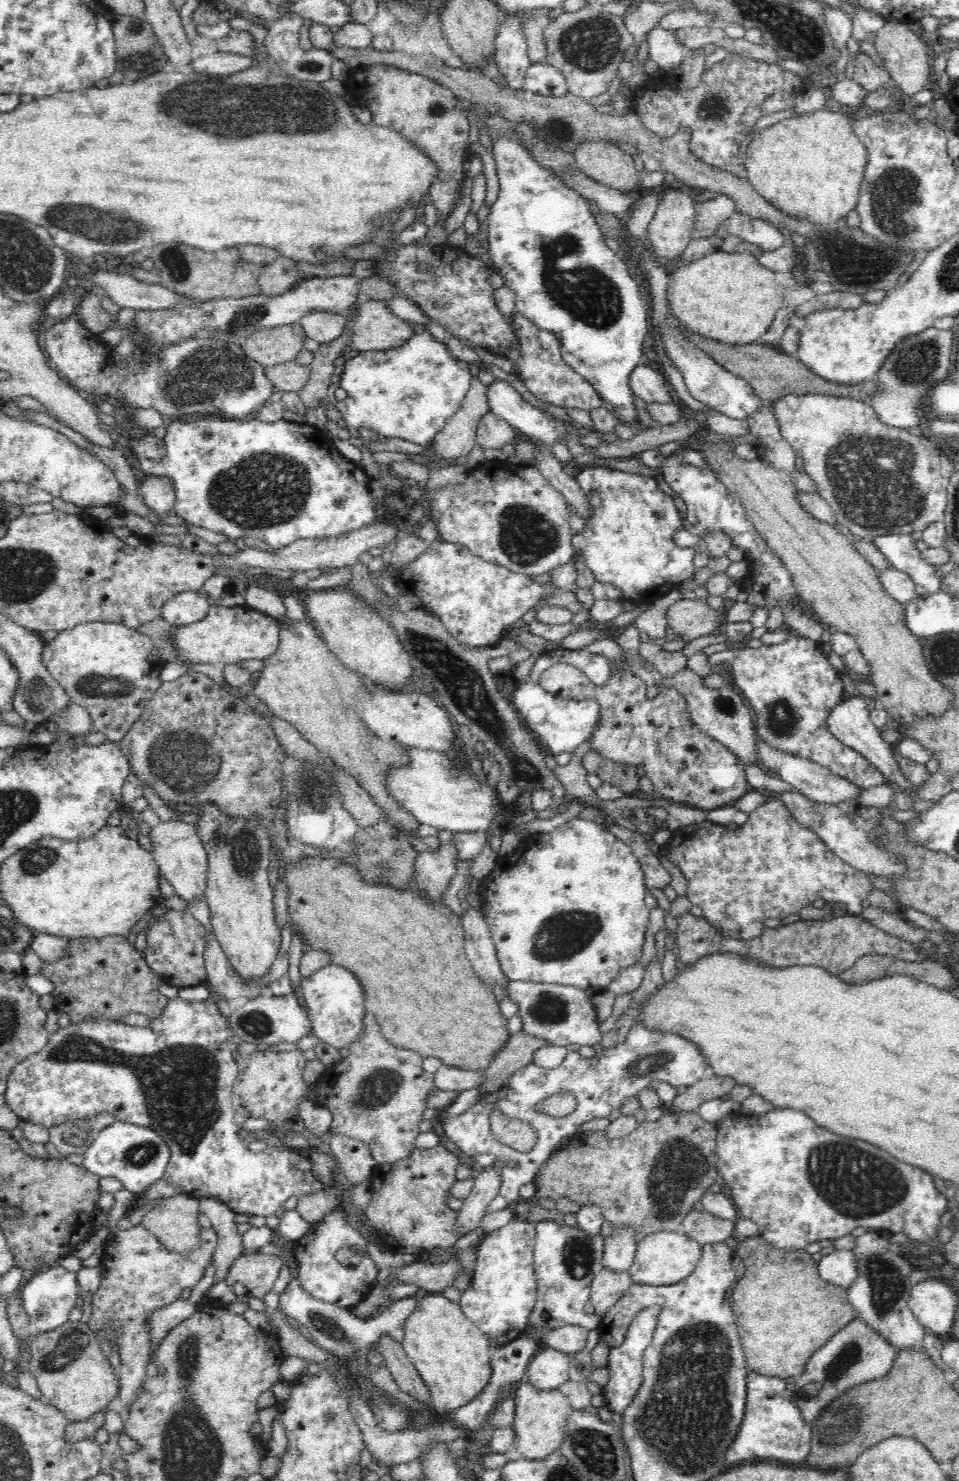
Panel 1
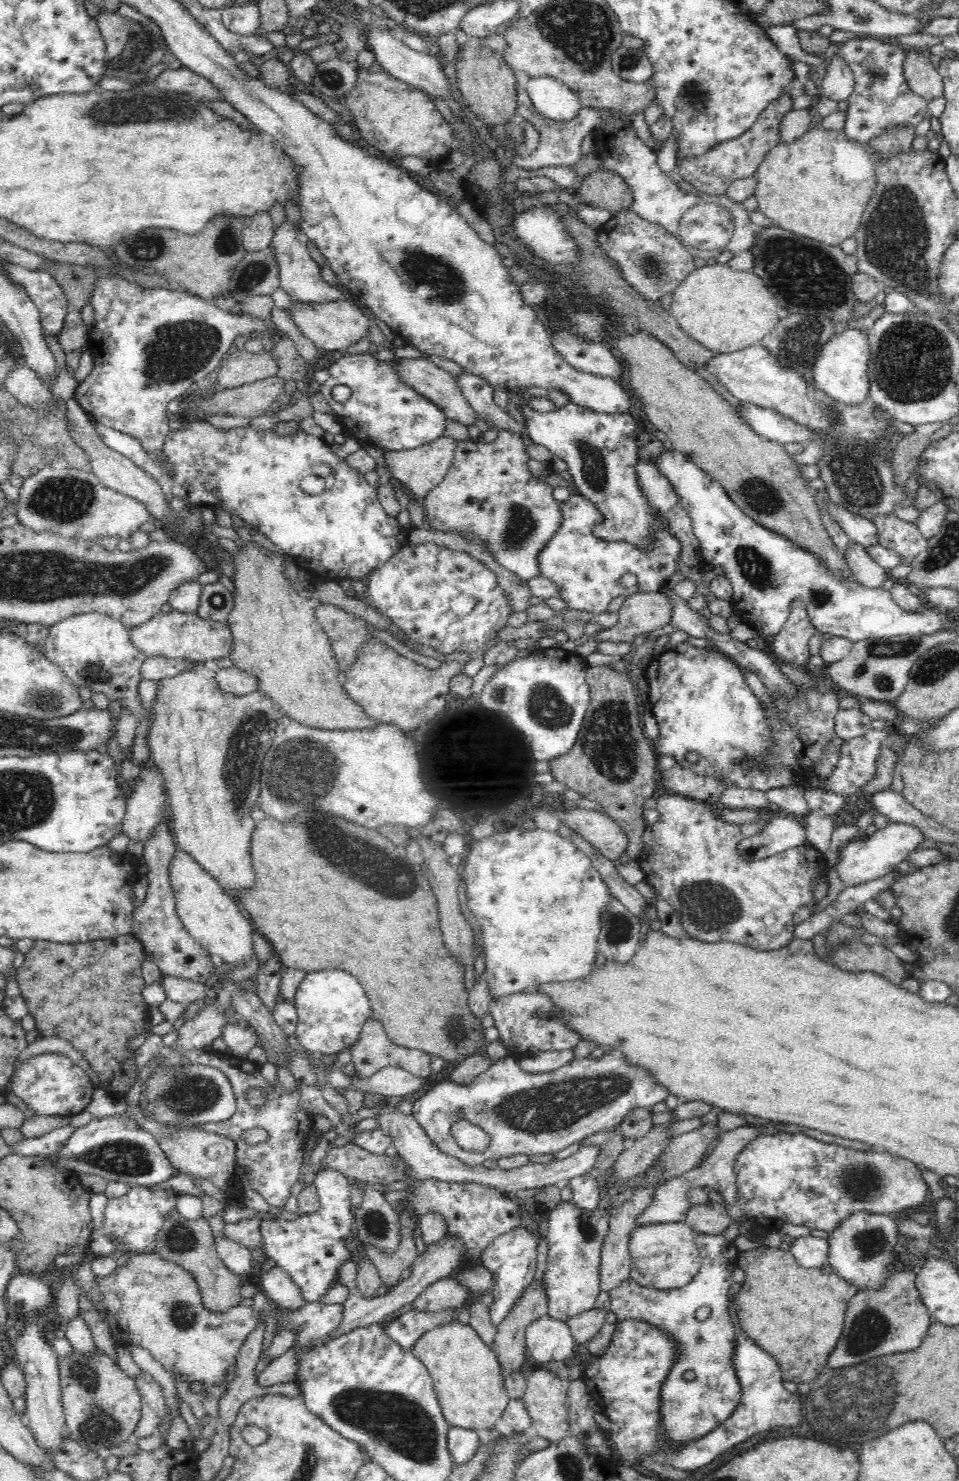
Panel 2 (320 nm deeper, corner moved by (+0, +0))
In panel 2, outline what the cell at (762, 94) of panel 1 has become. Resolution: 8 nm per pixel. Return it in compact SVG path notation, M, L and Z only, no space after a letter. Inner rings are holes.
M784 90L776 101L758 116L758 120L747 128L747 132L734 140L726 140L722 144L714 145L706 154L700 154L700 156L677 154L676 171L683 180L693 184L702 194L707 195L724 195L728 186L734 181L755 176L758 165L764 160L768 150L779 144L779 127L782 124L782 118L792 110L793 99L789 90Z

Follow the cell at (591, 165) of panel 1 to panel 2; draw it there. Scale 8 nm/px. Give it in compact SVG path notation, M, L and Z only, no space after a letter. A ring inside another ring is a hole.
M598 168L591 174L588 174L582 184L579 184L579 198L588 206L609 211L612 215L620 210L631 209L634 193L632 187L626 183L626 179L612 169Z

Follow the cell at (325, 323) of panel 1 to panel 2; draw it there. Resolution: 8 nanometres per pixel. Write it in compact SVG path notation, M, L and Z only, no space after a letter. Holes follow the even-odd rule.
M288 221L284 227L276 228L270 247L276 249L280 288L290 294L292 302L300 304L326 304L343 298L342 293L322 276L321 266L309 255L306 243L309 240L298 226Z

